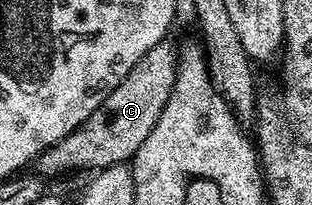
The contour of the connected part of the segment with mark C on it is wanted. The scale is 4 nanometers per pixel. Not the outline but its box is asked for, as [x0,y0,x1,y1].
[39,38,179,178]

